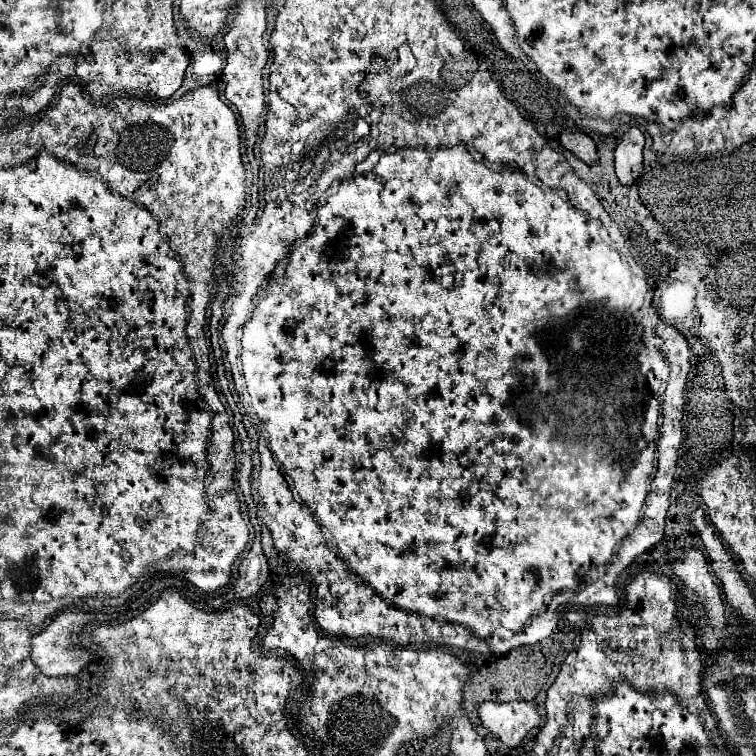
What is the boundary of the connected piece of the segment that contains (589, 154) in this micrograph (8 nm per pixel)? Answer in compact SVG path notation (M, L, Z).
M564 129L560 133L560 143L574 153L578 159L582 159L586 165L594 165L598 161L596 155L596 143L592 141L592 137L588 137L586 133L578 133L578 131L570 131Z

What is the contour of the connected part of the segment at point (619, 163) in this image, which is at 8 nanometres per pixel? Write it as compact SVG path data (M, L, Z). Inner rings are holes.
M630 127L614 151L614 165L620 183L632 185L642 171L644 133L638 127Z

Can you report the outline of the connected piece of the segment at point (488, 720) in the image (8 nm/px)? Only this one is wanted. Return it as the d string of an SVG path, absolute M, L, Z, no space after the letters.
M486 701L478 709L484 727L510 747L524 747L540 727L540 713L536 705L526 701L492 703Z

